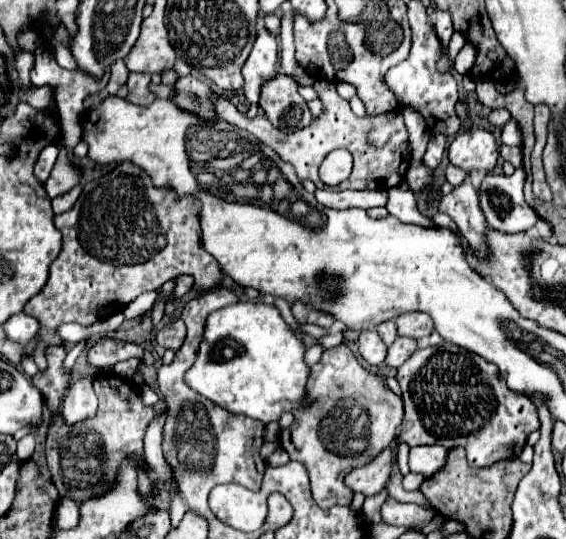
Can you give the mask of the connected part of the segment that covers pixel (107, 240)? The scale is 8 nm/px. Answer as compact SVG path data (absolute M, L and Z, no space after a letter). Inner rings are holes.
M129 162L115 166L111 172L107 172L97 180L87 182L75 206L69 212L55 216L55 228L63 234L61 254L51 264L51 274L43 290L25 304L25 314L35 316L41 324L41 330L36 335L37 344L33 356L39 370L47 368L45 350L49 346L66 345L66 342L57 334L59 324L63 322L79 322L83 326L89 326L95 320L121 312L139 294L159 288L163 282L181 274L191 274L195 278L197 292L205 292L205 290L213 290L213 286L221 286L223 272L219 268L219 262L211 254L207 254L201 244L199 210L201 210L201 202L197 198L193 196L177 198L173 190L155 188L151 178ZM145 250L159 250L159 252L155 252L151 258L143 258Z

